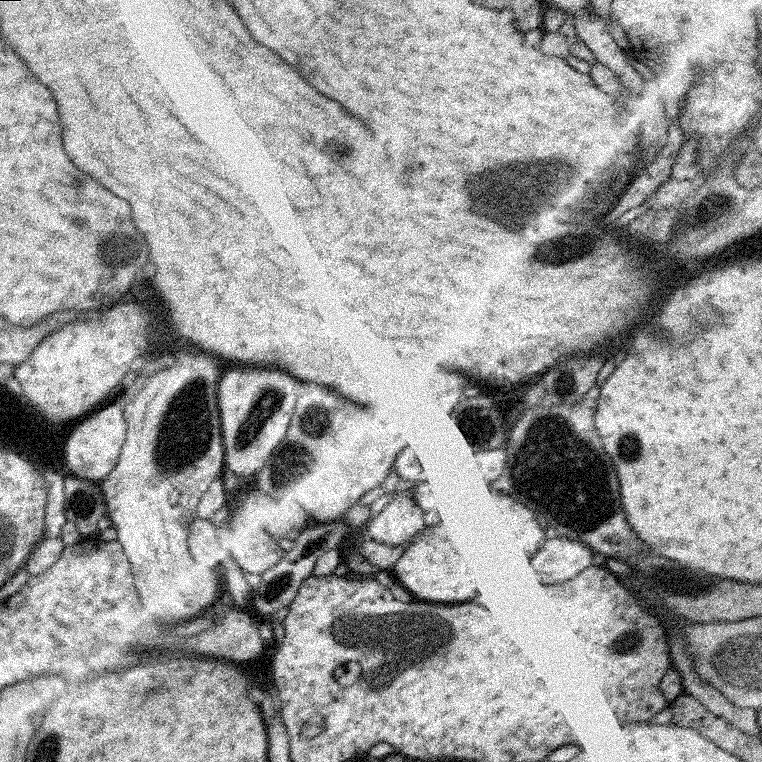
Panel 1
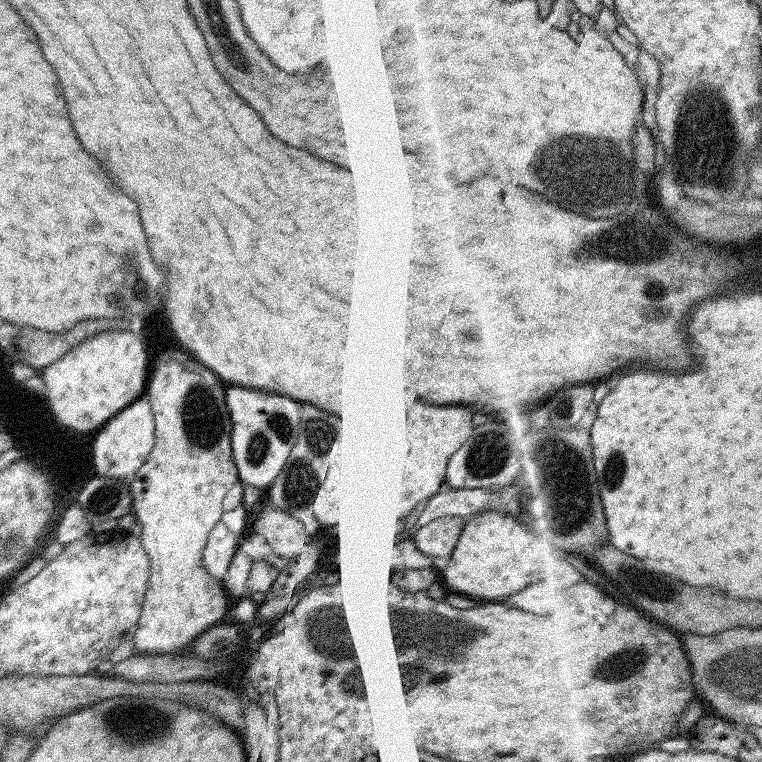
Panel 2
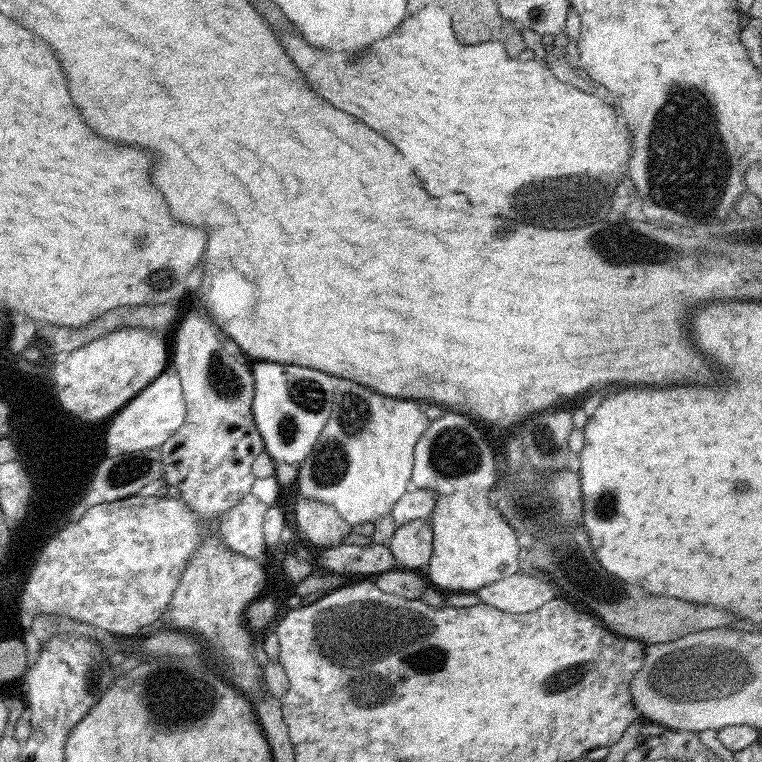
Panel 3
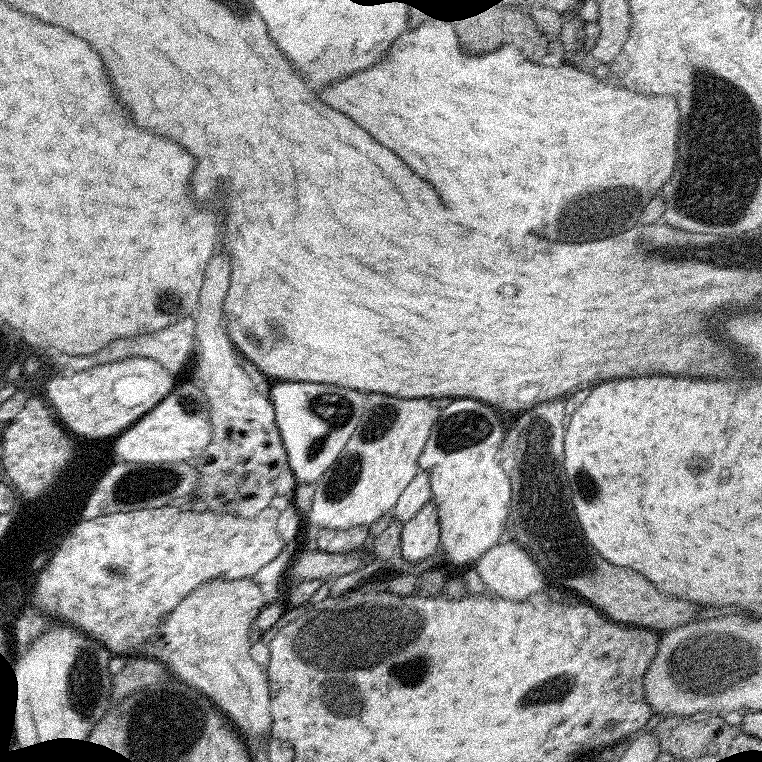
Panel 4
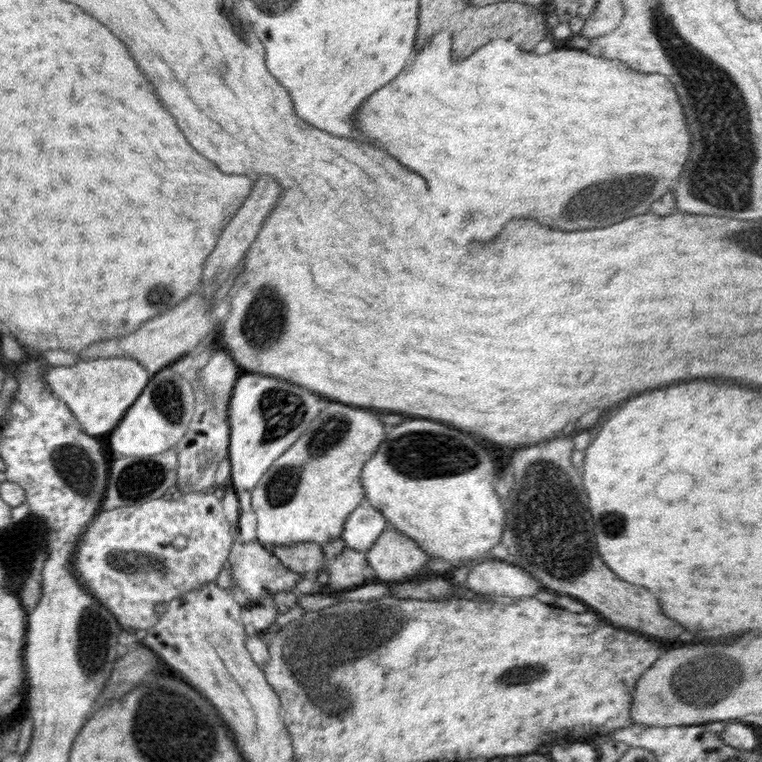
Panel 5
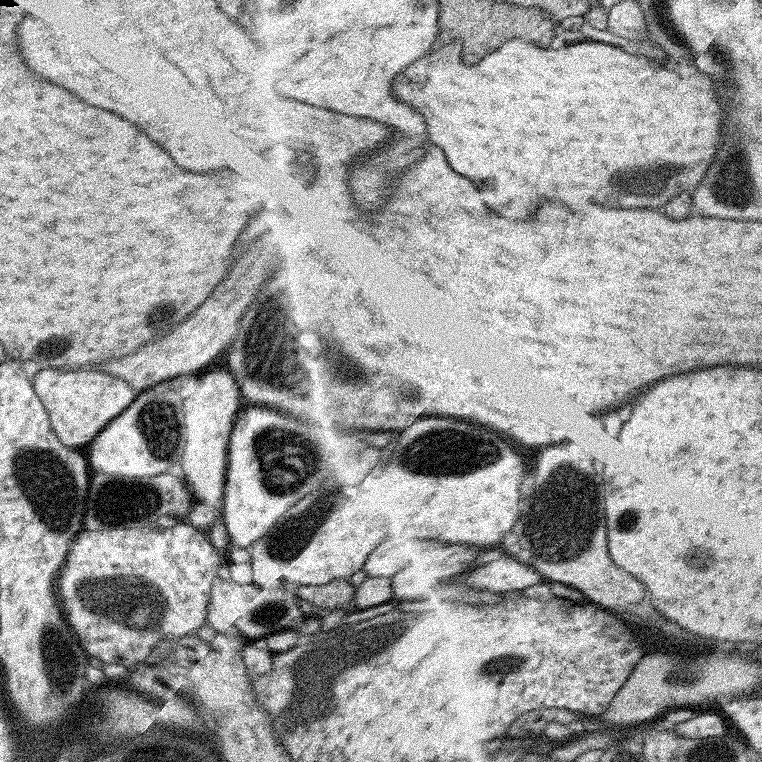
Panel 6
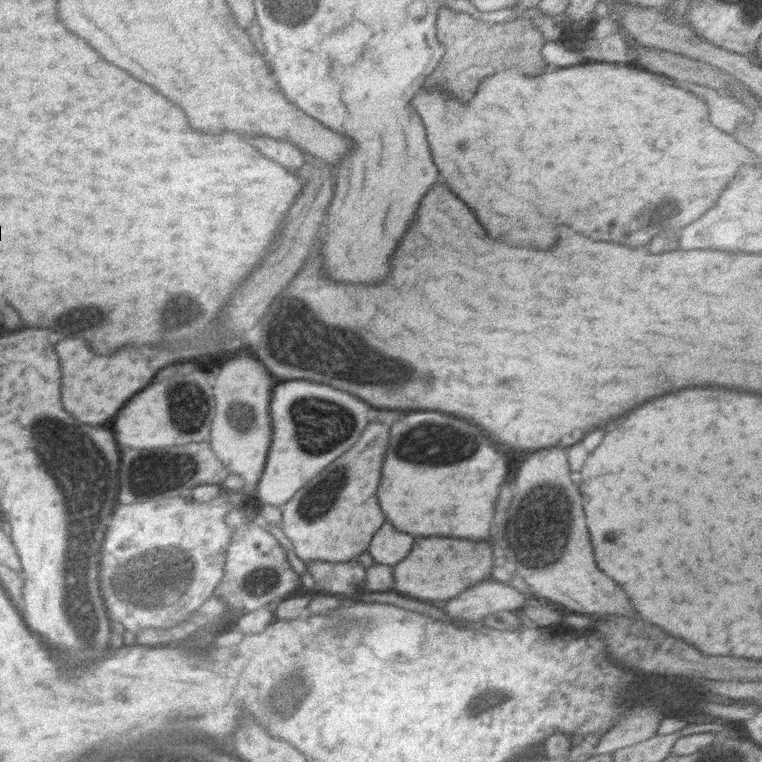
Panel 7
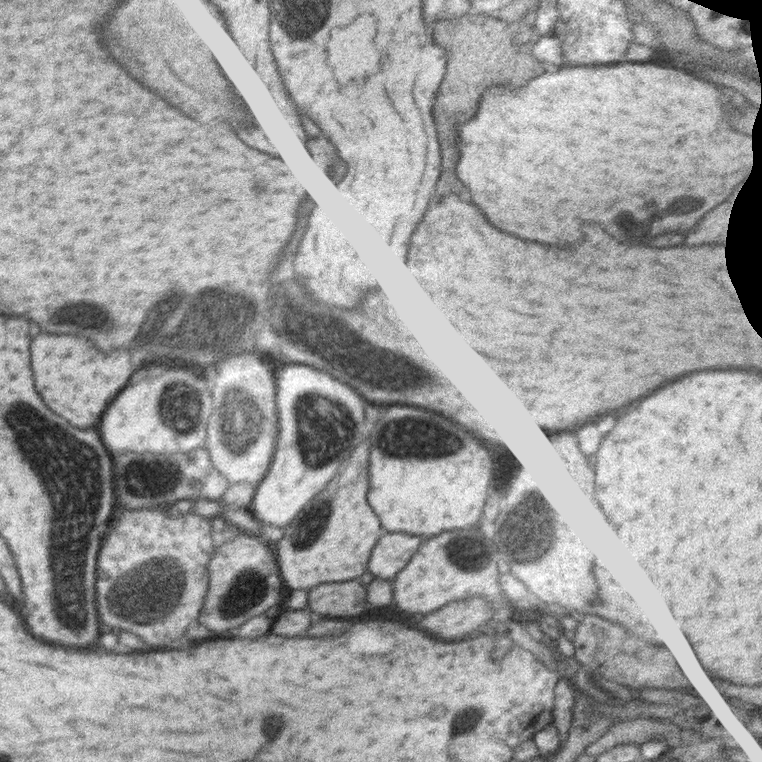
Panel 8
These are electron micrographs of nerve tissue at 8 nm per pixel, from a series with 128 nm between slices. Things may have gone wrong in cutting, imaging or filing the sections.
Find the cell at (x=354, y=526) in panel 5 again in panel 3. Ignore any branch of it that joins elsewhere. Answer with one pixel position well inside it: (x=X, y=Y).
(x=419, y=505)

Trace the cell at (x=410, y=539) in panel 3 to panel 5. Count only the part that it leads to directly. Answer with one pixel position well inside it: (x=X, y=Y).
(x=397, y=559)

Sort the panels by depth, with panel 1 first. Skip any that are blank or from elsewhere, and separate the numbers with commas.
1, 2, 3, 4, 5, 6, 7, 8

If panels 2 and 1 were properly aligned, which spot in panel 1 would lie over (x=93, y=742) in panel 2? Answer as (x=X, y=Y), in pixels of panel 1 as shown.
(x=113, y=720)

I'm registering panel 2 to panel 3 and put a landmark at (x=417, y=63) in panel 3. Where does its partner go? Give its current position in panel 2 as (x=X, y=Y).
(x=452, y=39)

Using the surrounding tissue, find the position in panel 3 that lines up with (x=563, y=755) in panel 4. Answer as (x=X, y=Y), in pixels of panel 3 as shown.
(x=554, y=751)

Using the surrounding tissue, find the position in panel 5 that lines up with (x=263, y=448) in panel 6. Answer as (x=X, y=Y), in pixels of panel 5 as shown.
(x=269, y=407)

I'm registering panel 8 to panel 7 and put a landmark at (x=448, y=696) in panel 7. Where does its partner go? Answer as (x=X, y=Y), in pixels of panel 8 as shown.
(x=439, y=706)

